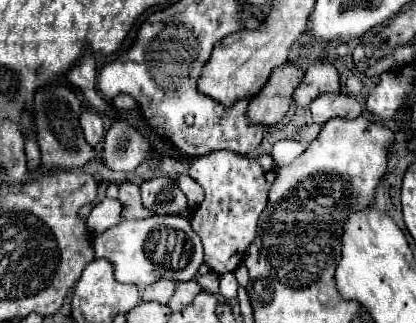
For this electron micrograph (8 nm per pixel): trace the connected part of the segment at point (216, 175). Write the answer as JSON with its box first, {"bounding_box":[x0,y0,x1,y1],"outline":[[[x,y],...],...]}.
{"bounding_box":[189,151,275,275],"outline":[[[213,151],[193,159],[189,165],[191,179],[205,191],[205,201],[193,211],[189,223],[203,241],[205,263],[217,275],[235,271],[241,265],[249,243],[255,239],[257,221],[267,207],[267,193],[271,187],[267,171],[275,171],[273,159],[265,159],[265,155],[249,159],[233,151]]]}

